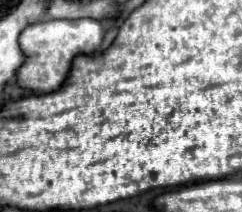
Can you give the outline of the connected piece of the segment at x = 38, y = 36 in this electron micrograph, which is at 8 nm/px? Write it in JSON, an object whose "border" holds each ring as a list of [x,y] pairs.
{"border":[[[50,19],[26,27],[20,35],[20,47],[26,53],[26,63],[18,71],[18,85],[36,93],[58,91],[72,71],[72,61],[78,55],[94,55],[104,39],[106,29],[94,19]]]}

